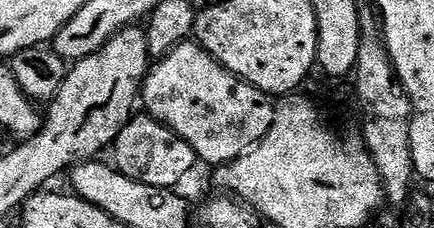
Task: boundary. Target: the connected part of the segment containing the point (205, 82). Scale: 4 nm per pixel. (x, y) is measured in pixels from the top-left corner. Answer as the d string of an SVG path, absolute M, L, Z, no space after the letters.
M196 42L180 44L150 67L140 99L143 101L143 108L145 104L144 111L148 115L179 133L195 150L198 161L202 165L209 164L208 166L230 164L245 155L250 148L254 148L265 137L267 130L271 130L275 111L274 101L267 93L228 72L211 53L203 50Z

